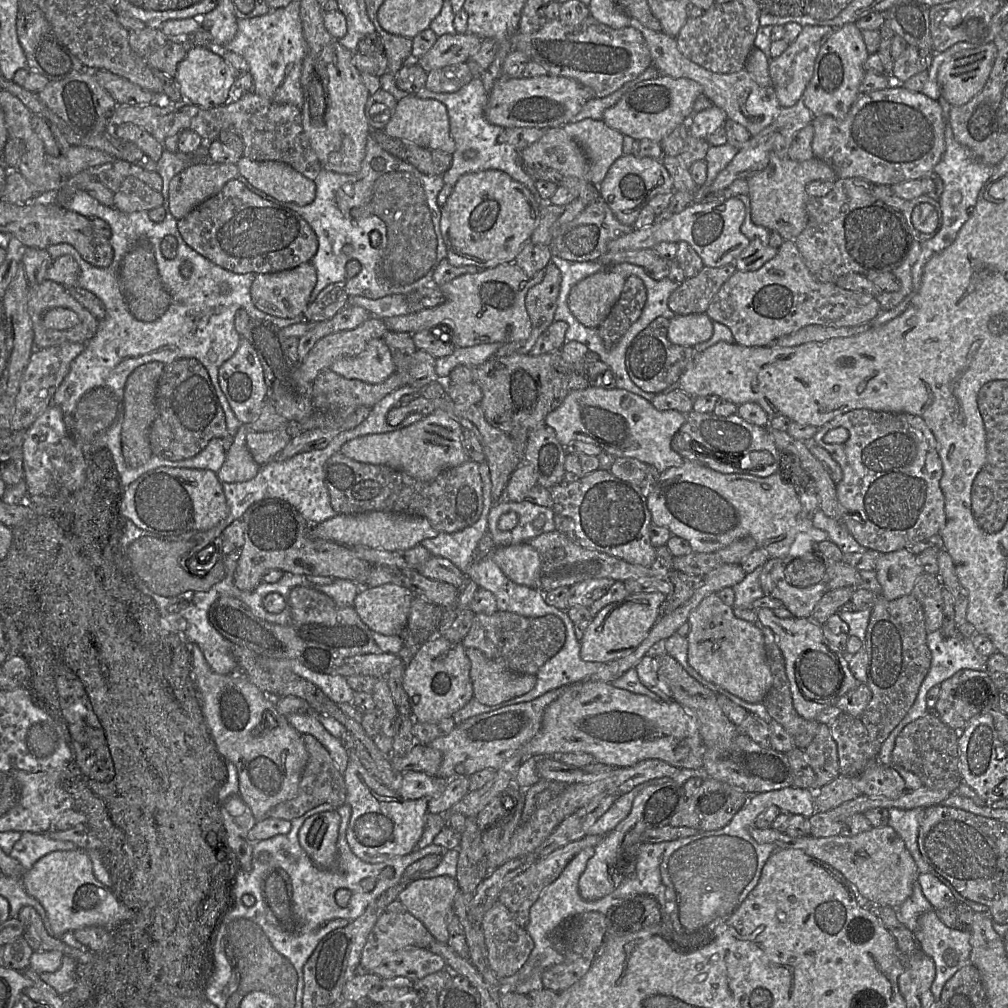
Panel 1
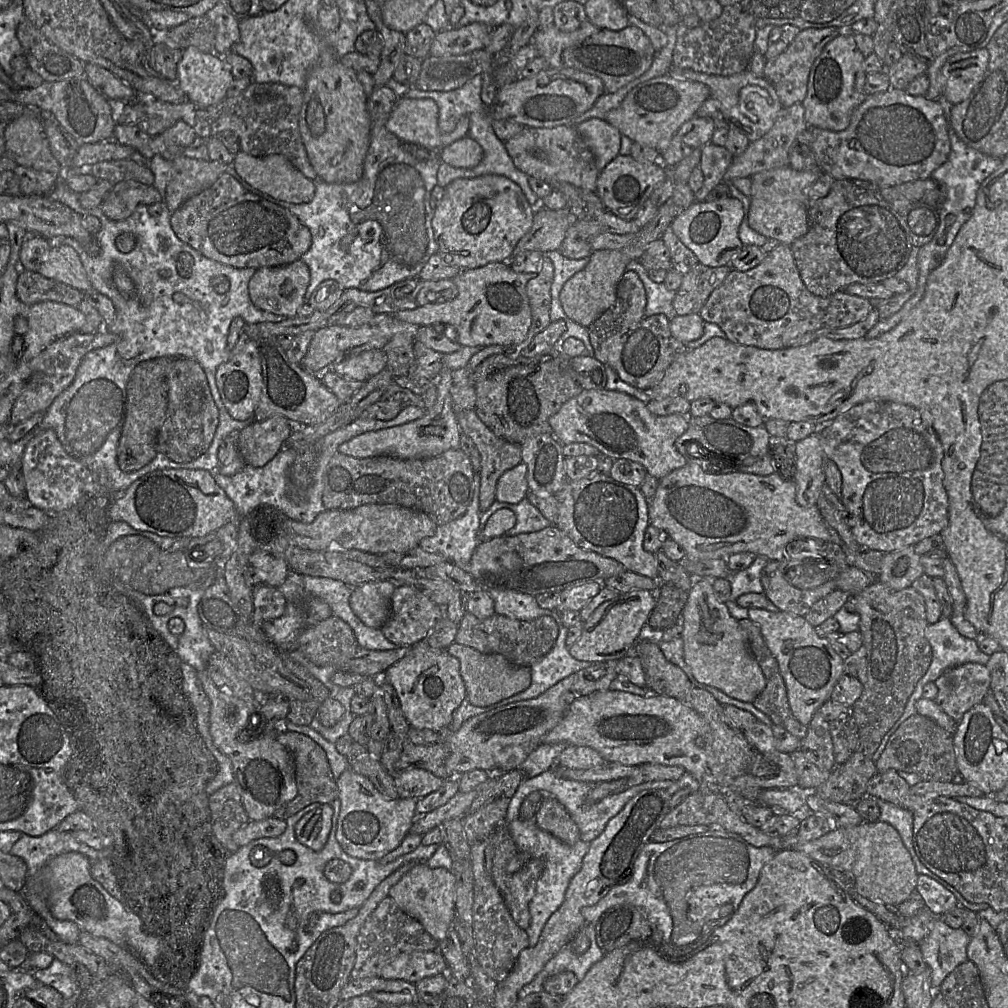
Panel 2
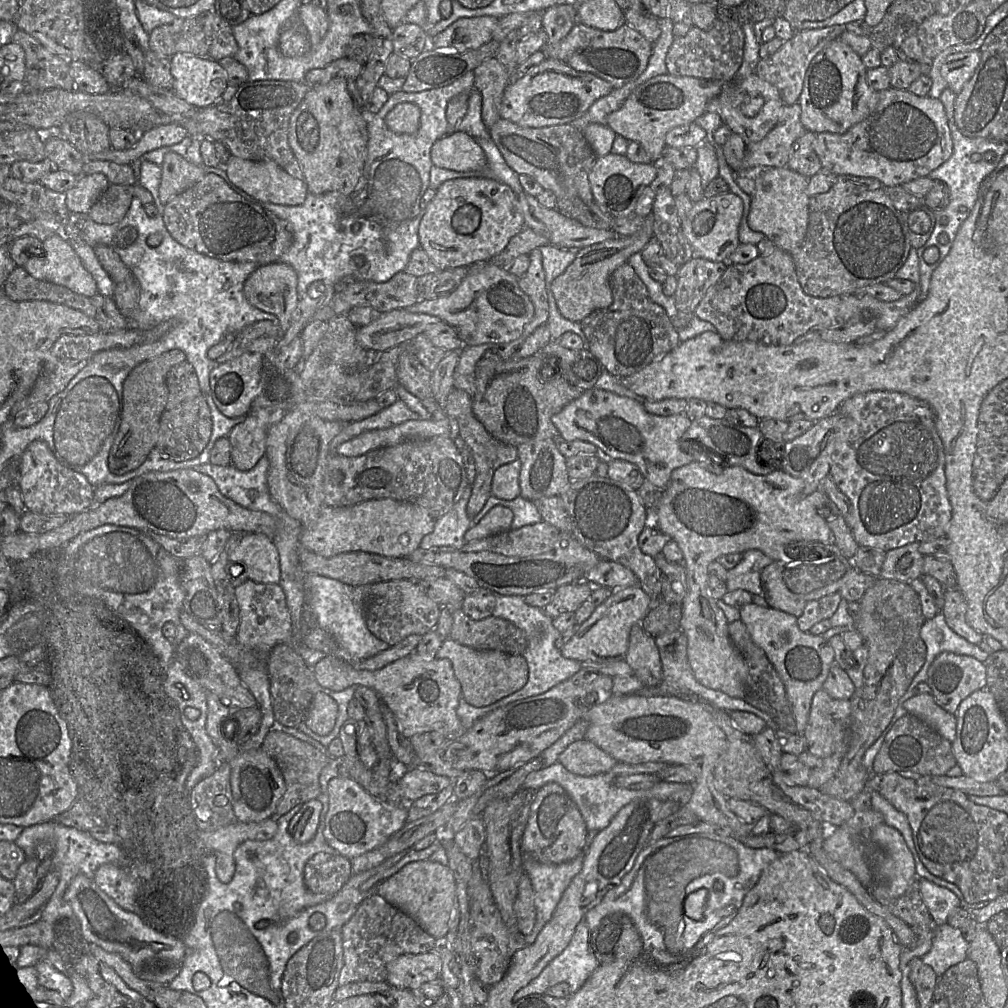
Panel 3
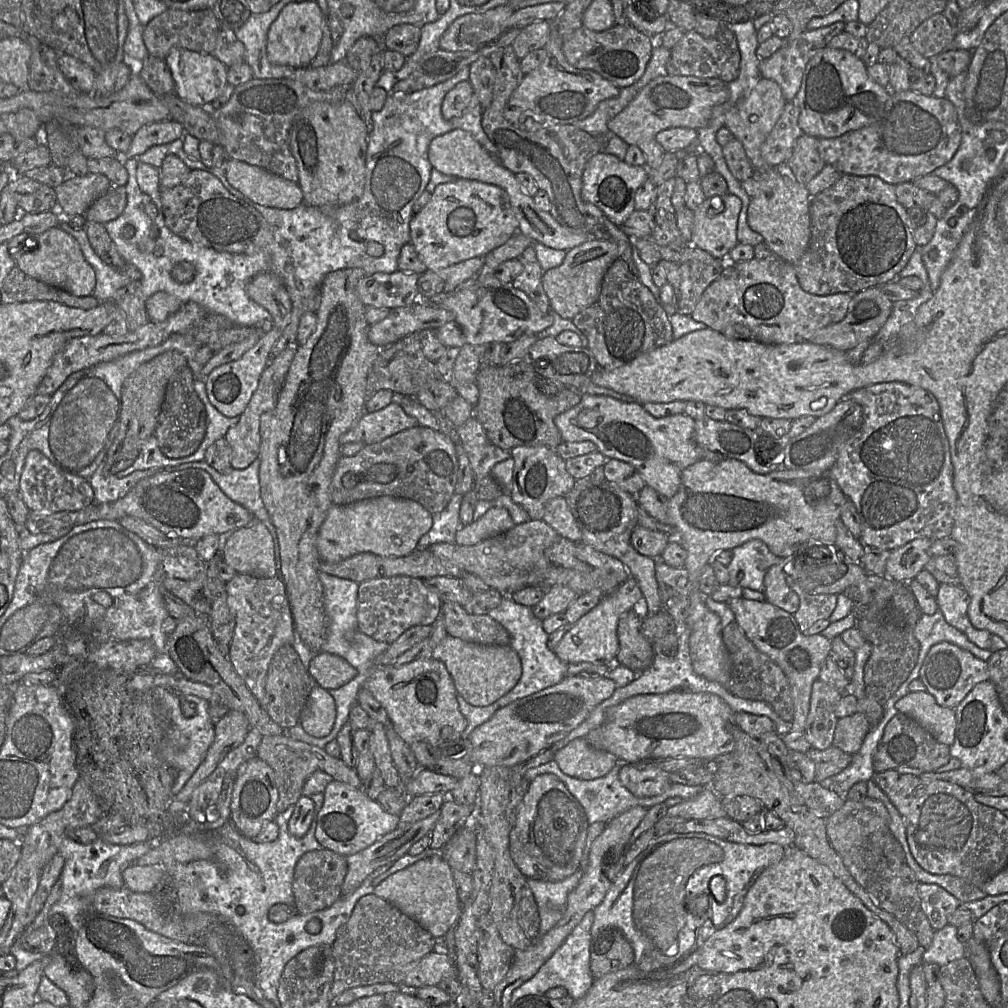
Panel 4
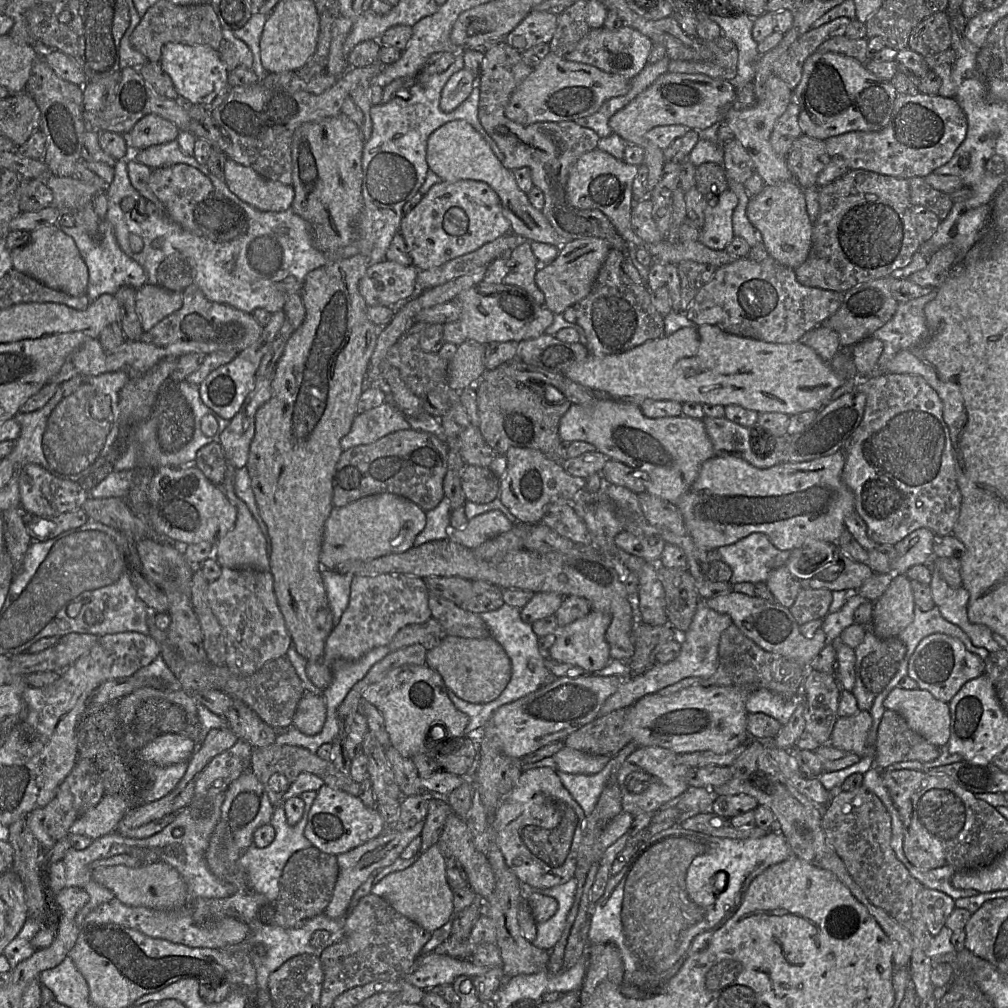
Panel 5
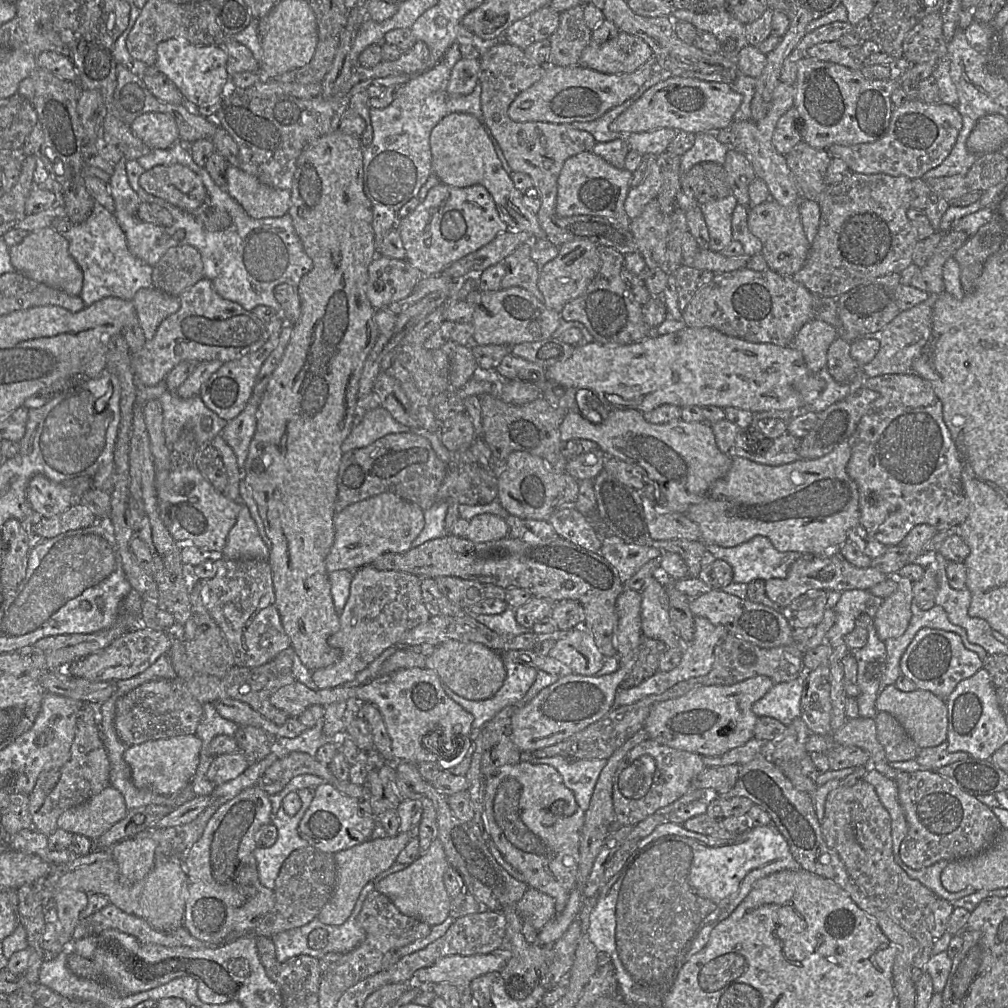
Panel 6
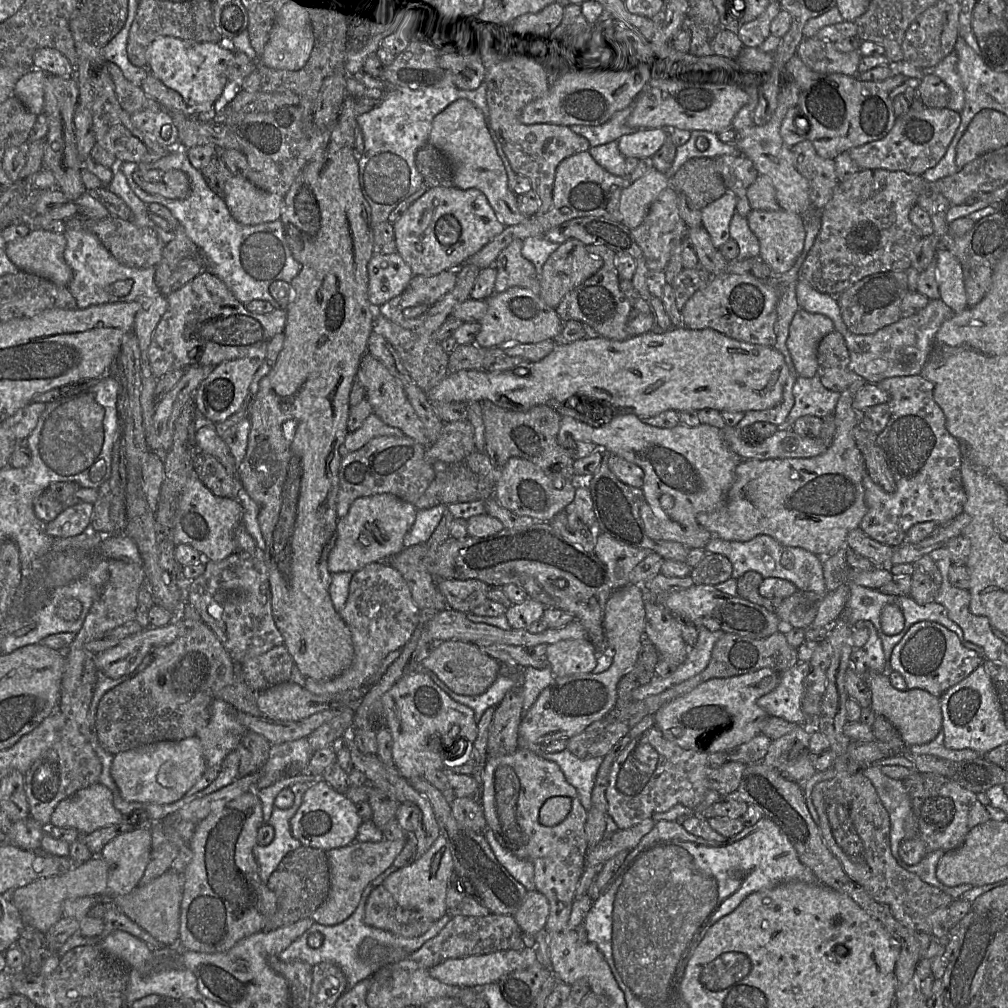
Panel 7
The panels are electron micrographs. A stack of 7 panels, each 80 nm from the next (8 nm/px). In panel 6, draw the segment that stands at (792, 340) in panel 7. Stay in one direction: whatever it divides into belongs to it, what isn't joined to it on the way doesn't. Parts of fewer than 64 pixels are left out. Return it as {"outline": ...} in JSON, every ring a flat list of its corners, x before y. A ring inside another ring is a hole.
{"outline":[[814,318,797,332,791,346,801,352,809,371,818,374,825,368,828,348,837,337,832,325]]}

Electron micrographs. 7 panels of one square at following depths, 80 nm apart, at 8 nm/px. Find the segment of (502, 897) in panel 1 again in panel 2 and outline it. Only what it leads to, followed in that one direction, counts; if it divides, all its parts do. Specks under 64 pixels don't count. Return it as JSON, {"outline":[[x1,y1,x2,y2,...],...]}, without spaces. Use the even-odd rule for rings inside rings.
{"outline":[[529,859,508,881,504,901,513,920,523,930,530,926,529,904,535,895,537,881,544,868,542,859]]}

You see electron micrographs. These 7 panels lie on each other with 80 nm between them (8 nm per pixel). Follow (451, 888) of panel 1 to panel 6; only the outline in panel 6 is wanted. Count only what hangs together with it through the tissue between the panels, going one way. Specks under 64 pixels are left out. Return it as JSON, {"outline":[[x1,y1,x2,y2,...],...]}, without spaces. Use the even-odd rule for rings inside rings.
{"outline":[[436,838,429,849,405,869,382,879,375,890,387,896,398,910,428,925,441,924,450,912,451,899,444,885,444,873,449,867,441,841]]}

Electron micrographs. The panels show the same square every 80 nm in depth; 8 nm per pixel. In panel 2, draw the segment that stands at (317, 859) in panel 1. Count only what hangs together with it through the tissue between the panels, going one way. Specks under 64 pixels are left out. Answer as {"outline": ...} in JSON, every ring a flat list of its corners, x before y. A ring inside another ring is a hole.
{"outline":[[324,804,307,812,295,825,297,840,306,847,320,851,331,830,335,829,335,813,331,804]]}

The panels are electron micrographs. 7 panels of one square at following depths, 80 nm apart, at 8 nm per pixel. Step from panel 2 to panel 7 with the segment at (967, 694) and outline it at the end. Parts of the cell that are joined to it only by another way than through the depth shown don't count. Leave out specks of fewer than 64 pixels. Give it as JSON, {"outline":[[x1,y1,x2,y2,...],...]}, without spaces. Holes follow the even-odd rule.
{"outline":[[932,621,913,624,893,648,889,667,900,673,908,689,922,689,940,698,949,688,968,677,984,659,969,650,958,636,943,625]]}

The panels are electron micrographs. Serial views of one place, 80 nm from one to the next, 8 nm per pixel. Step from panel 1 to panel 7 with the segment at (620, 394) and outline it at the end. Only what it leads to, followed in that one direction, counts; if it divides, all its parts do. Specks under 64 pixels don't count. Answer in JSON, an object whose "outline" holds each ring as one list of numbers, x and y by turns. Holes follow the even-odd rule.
{"outline":[[616,413,608,423,597,426,576,420,570,416,562,416,558,432,558,442,562,446,567,438,592,442,609,455,617,455,625,460,638,465,644,473,642,486,644,501,652,510,661,512,681,525,699,525,697,515,699,513,713,512,720,509,726,502,728,491,734,481,735,469,741,462,741,458,732,452,725,444,721,436,721,430,707,425,688,427,678,424,673,428,658,428,645,424,633,413]]}

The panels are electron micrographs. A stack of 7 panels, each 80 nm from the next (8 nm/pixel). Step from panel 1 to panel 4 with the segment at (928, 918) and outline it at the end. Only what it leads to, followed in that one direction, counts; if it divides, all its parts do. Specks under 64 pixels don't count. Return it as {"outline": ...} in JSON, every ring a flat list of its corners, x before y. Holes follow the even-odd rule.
{"outline":[[946,924,942,929,935,931,931,945,923,954,924,963,937,964,939,967,951,961,967,956,967,944,957,939,957,928]]}

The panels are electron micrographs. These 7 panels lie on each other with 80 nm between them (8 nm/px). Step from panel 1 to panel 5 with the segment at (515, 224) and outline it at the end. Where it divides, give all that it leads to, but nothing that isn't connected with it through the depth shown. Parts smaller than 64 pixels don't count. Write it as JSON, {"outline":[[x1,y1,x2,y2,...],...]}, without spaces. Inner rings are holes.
{"outline":[[461,180,433,185,422,201,402,219,400,232,413,265,426,271,478,250,511,232,498,194,486,183]]}

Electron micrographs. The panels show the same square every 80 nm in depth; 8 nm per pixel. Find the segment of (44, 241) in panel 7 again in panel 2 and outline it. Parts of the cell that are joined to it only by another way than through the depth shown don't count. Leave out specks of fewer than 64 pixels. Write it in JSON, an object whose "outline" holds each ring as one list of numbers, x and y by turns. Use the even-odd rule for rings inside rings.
{"outline":[[68,245,51,247,47,259,37,272,46,278,62,282,84,293,94,290,80,256]]}

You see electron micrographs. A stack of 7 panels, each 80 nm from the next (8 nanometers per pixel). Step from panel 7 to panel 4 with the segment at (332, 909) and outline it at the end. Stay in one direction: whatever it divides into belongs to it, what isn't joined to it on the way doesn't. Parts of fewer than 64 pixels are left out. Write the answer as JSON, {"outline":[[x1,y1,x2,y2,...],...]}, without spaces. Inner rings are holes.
{"outline":[[437,811,422,820,398,827,367,848,346,856,348,870,341,887,341,896,354,892,378,867,394,863,405,855,414,843,430,834,439,817,440,812]]}

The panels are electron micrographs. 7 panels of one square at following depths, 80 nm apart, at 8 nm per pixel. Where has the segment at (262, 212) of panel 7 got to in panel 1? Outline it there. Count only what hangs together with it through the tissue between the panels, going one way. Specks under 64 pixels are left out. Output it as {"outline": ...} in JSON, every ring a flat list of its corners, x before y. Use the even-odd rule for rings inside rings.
{"outline":[[244,155,236,163,251,185,267,194,298,205,310,204,316,197,316,183,281,161,255,161]]}

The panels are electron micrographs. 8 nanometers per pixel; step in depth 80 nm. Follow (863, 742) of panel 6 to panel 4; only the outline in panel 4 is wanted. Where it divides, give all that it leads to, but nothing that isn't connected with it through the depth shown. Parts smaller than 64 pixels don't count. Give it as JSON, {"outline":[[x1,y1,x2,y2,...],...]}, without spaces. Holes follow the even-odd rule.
{"outline":[[860,712,840,718,834,730,832,746,849,755,854,755,860,750,870,728,871,725,866,716]]}

